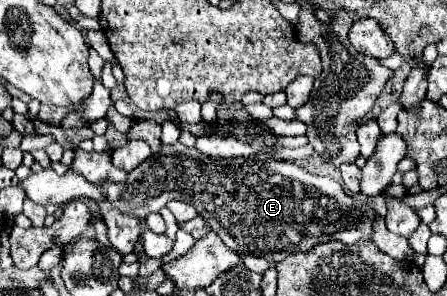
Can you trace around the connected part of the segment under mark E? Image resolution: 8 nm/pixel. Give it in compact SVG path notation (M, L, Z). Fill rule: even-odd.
M183 144L175 146L161 146L157 154L151 154L145 162L141 162L123 184L103 182L103 186L91 186L81 174L75 170L67 170L65 176L57 176L55 170L41 170L39 174L31 174L29 178L21 180L19 186L25 190L25 196L35 204L65 204L79 198L89 200L109 200L113 206L123 210L125 214L135 214L137 218L145 218L151 212L159 212L161 206L169 204L171 200L193 202L199 216L209 224L209 228L237 254L253 254L265 256L269 262L279 262L289 254L307 252L319 242L327 240L341 240L345 244L357 242L359 238L371 238L371 222L375 212L367 208L363 202L353 200L349 194L343 192L337 180L327 176L315 176L307 170L295 166L293 162L271 160L271 158L211 158L201 154L197 148L187 148ZM303 192L309 192L309 198L303 198Z

